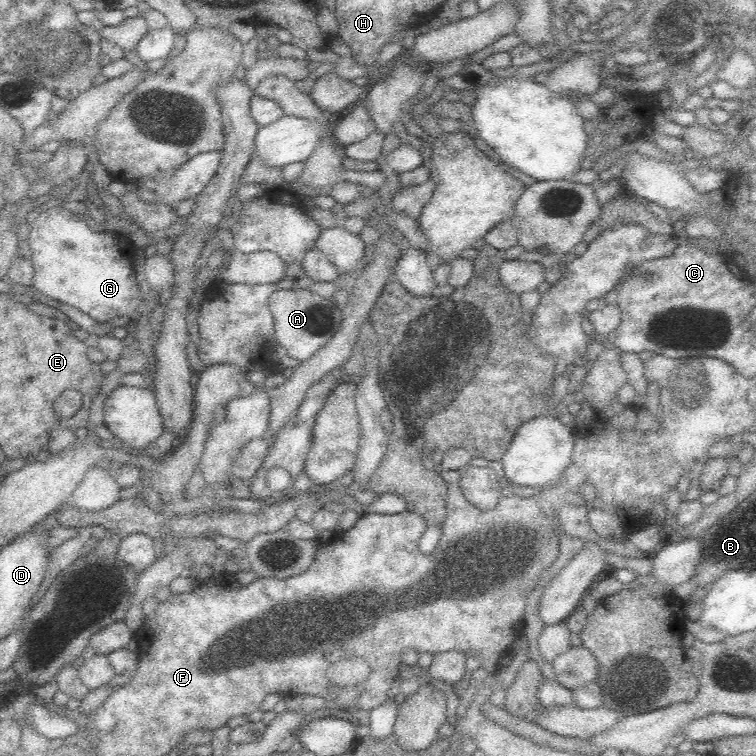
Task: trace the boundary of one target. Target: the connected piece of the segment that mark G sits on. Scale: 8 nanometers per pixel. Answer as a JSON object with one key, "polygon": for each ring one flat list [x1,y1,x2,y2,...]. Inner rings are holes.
{"polygon":[[48,204,40,209,40,213,30,226,27,240,35,273,32,289,49,300,69,304,98,323,103,324,119,316,142,323,144,300,137,284,139,276,133,272,134,256,126,256,124,252,128,248,126,242,122,244,114,232,94,232,86,220,59,204]]}

